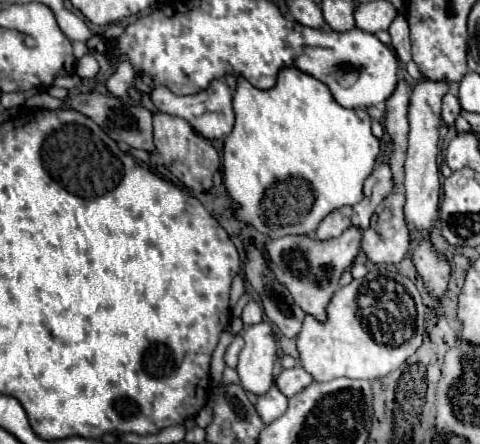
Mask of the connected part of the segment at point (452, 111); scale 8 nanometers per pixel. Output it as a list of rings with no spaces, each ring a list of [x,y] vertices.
[[[446,93],[444,95],[444,117],[442,117],[446,125],[454,125],[454,119],[460,115],[460,111],[462,107],[460,107],[458,97],[454,93]]]

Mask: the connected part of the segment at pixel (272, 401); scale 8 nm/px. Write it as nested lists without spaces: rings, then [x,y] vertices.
[[[272,385],[268,389],[268,393],[260,395],[258,401],[256,401],[256,413],[260,415],[262,423],[264,425],[270,425],[274,419],[278,419],[280,415],[286,413],[286,407],[288,407],[288,399],[278,391],[276,385]]]

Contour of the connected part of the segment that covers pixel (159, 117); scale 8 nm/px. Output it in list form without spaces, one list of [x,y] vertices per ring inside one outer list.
[[[154,113],[154,151],[150,153],[150,163],[164,165],[192,193],[202,193],[212,187],[212,175],[220,167],[220,157],[210,141],[190,129],[186,121],[166,113]]]

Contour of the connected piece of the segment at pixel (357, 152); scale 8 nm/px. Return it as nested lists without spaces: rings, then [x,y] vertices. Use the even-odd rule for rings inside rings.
[[[286,67],[280,71],[276,87],[268,91],[254,89],[248,81],[238,79],[234,113],[234,129],[224,141],[224,185],[232,201],[240,205],[236,213],[238,219],[252,223],[266,237],[314,235],[318,223],[328,213],[362,201],[362,185],[372,173],[380,153],[380,141],[372,135],[370,115],[364,109],[346,109],[338,105],[318,79],[294,67]]]

